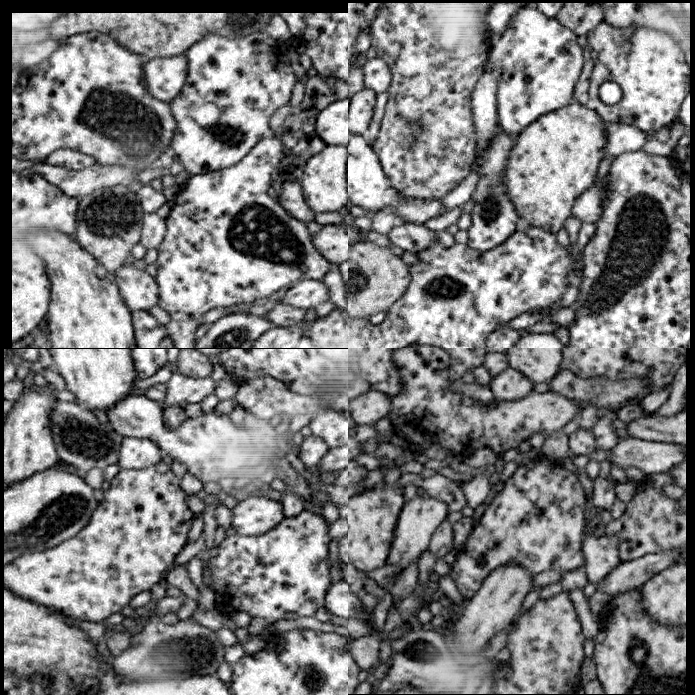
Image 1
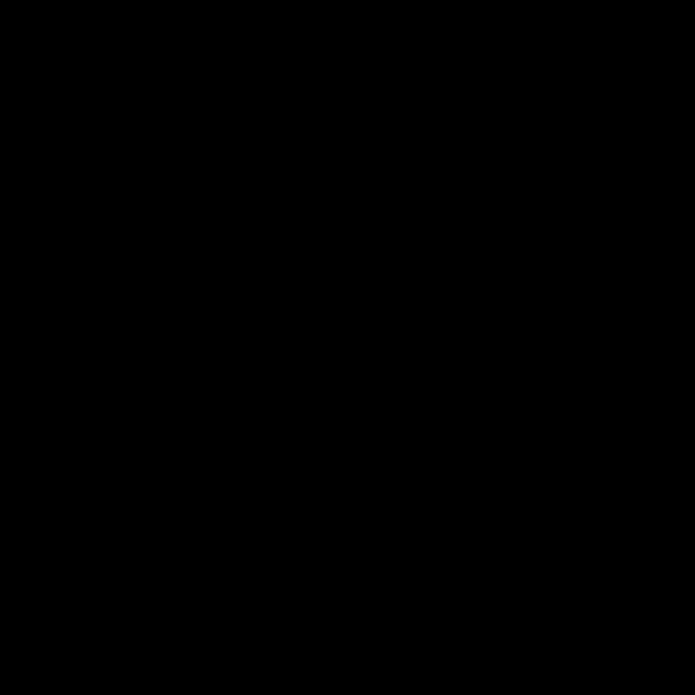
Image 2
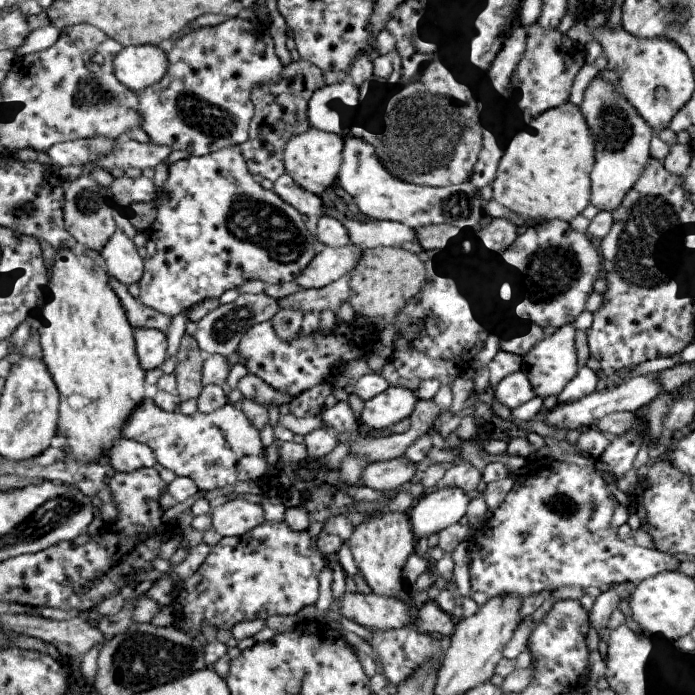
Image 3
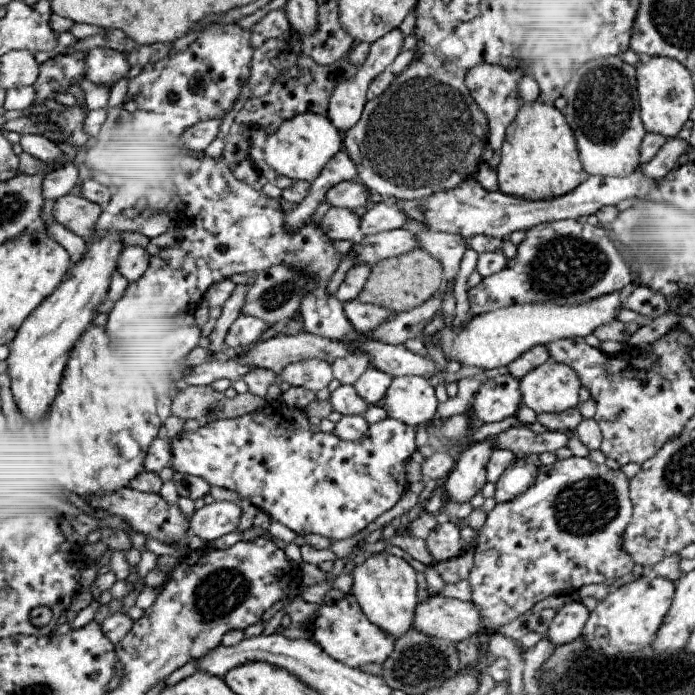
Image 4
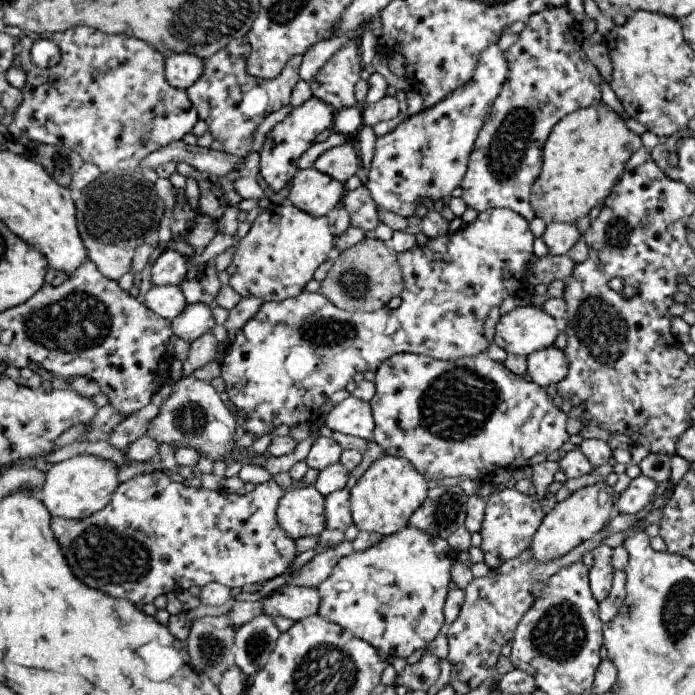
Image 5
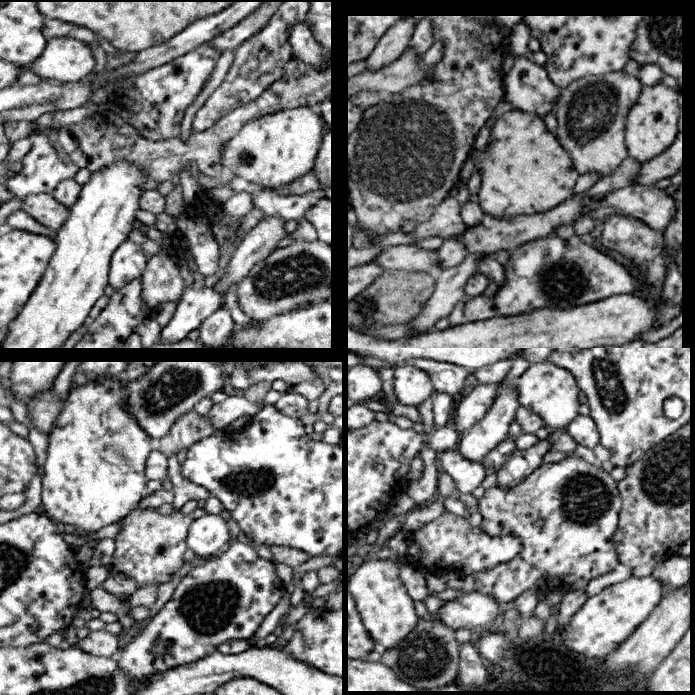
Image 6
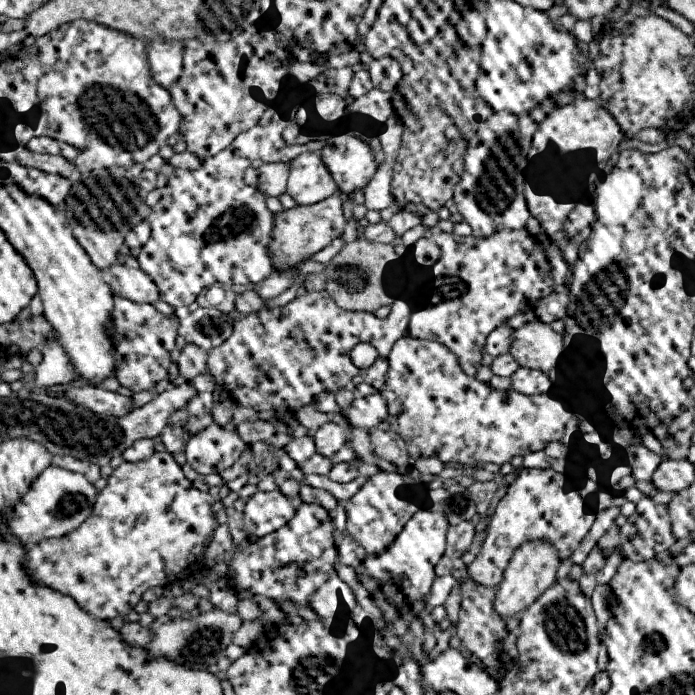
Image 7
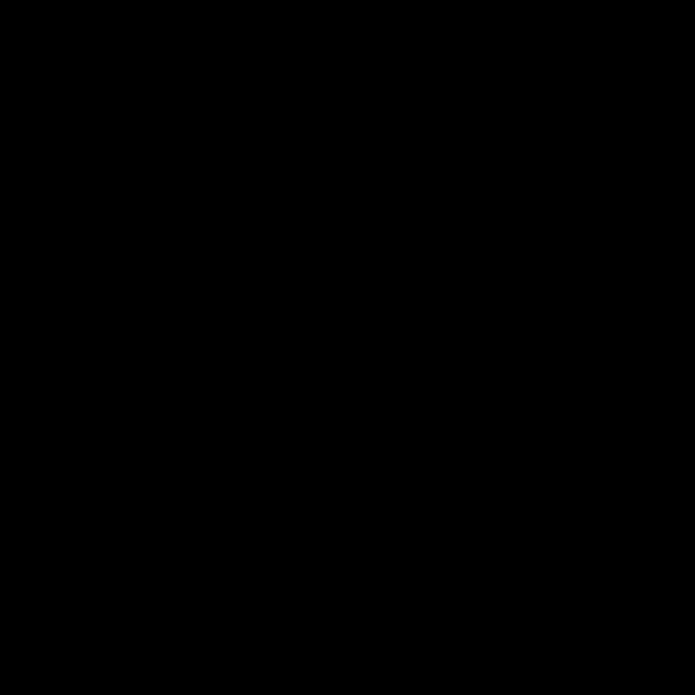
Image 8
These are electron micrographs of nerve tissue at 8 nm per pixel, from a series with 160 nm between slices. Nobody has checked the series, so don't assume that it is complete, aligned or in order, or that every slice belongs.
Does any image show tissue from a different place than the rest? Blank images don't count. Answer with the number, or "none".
none

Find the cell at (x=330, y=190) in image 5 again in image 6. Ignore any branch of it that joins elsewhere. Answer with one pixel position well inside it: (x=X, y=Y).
(x=276, y=148)

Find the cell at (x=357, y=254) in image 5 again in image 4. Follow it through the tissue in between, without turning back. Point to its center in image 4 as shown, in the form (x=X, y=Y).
(x=397, y=284)

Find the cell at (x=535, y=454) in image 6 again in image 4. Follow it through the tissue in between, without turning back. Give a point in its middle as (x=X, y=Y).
(x=517, y=478)

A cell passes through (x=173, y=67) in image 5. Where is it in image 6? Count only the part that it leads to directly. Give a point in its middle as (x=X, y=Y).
(x=64, y=60)

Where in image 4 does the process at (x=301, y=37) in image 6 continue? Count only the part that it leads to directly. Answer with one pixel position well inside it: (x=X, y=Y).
(x=300, y=11)

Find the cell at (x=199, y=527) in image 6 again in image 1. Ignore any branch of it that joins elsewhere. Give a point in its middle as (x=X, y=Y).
(x=259, y=514)

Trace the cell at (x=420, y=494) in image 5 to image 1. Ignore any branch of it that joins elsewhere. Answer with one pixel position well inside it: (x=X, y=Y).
(x=365, y=523)

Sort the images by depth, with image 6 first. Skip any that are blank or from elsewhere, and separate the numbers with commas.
6, 4, 3, 1, 7, 5

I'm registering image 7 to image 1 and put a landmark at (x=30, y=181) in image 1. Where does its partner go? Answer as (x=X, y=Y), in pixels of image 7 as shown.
(x=18, y=168)

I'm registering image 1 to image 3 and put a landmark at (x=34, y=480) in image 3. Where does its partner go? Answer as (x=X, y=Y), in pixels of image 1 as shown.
(x=38, y=481)

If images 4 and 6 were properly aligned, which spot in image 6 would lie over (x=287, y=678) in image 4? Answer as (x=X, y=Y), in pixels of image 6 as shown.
(x=281, y=692)

